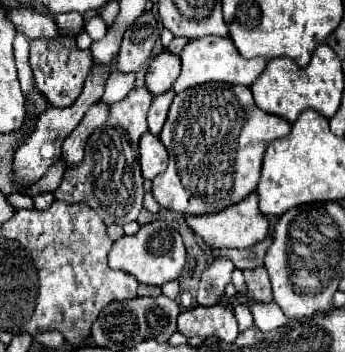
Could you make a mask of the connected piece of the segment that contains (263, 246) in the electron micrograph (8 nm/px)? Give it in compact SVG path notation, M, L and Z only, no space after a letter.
M268 234L264 240L260 240L260 244L254 244L252 248L244 248L244 250L212 250L212 256L214 258L228 258L240 270L258 268L258 266L262 266L264 254L266 254L270 244L272 244L272 236Z

